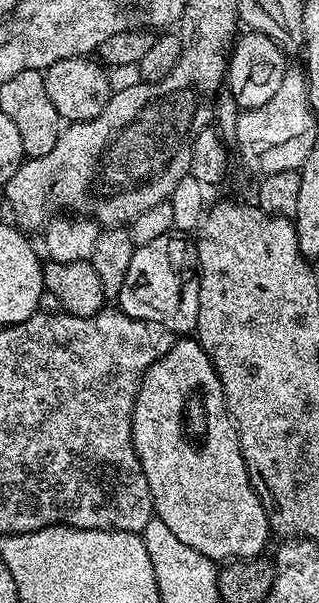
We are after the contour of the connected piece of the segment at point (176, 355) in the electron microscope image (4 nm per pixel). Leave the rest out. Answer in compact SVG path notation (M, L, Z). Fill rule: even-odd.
M176 337L171 343L169 352L165 352L165 356L158 358L144 372L143 382L139 385L139 391L133 404L131 435L133 436L133 448L137 452L137 460L145 472L145 480L149 480L149 492L155 505L154 517L162 520L172 530L173 536L177 536L177 540L182 540L185 544L189 544L189 548L201 552L201 556L210 558L216 564L222 563L224 560L248 560L257 558L264 553L263 549L267 546L267 537L272 537L273 531L269 520L265 516L265 508L261 504L257 492L251 486L251 477L249 476L247 465L243 459L243 453L239 447L239 433L235 431L235 424L231 421L231 415L227 412L227 403L223 401L221 380L209 360L209 356L203 351L203 345L194 337Z

